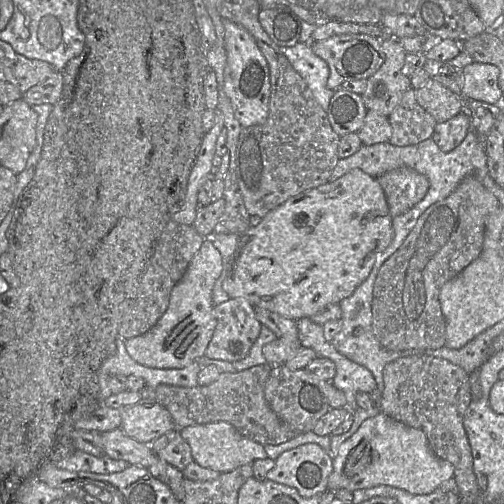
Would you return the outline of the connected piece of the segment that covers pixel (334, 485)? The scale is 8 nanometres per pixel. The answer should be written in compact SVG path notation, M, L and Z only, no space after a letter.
M384 413L365 420L358 430L340 446L333 458L328 490L357 489L389 485L412 494L425 495L454 476L454 466L431 450L425 433L398 422Z

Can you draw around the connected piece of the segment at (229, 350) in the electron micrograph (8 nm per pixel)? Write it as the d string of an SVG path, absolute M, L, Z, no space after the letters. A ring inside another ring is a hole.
M229 299L214 306L216 327L204 356L236 362L249 353L261 331L254 307L244 299Z

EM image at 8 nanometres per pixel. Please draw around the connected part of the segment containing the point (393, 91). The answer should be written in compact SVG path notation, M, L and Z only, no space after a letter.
M392 36L381 38L385 61L380 69L369 77L361 95L367 110L389 116L400 103L404 93L411 88L410 78L402 73L406 52L399 39Z

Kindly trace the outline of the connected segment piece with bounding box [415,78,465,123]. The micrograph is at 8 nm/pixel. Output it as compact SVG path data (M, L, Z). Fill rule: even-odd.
M429 79L415 91L418 104L433 116L437 123L445 122L465 110L465 99L441 83Z

